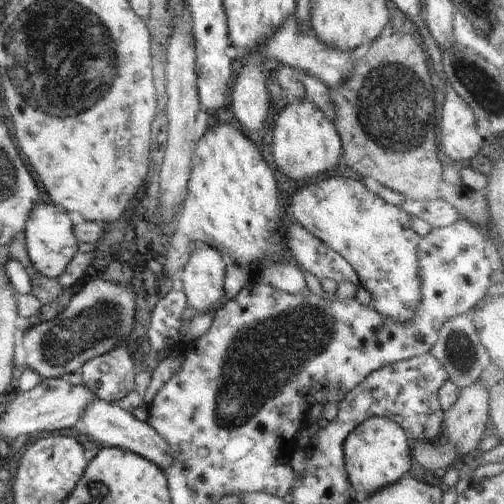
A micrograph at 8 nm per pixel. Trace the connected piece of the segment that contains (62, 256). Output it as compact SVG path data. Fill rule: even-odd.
M40 202L30 210L23 234L32 266L46 278L57 279L62 276L70 260L78 253L79 242L76 240L70 216L63 208L52 202Z

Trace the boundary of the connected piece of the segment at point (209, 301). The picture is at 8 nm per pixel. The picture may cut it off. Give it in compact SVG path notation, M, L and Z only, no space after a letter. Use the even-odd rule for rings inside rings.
M204 244L202 247L189 251L189 260L184 266L178 286L183 289L187 298L187 304L194 308L196 312L210 312L216 310L218 306L223 306L224 302L224 276L226 265L222 254L212 246Z

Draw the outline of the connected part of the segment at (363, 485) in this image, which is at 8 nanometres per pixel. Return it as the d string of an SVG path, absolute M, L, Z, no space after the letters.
M370 417L348 434L343 444L346 472L359 497L372 496L380 488L396 484L408 474L412 452L404 429L393 420L384 417Z

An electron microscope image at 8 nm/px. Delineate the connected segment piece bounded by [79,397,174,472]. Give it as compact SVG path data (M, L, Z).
M99 399L90 400L90 404L84 408L79 427L84 430L93 444L106 447L120 447L130 452L135 452L138 456L143 456L156 464L164 472L172 466L172 450L168 442L162 438L147 422L136 419L131 412L126 412L118 406L117 402Z

